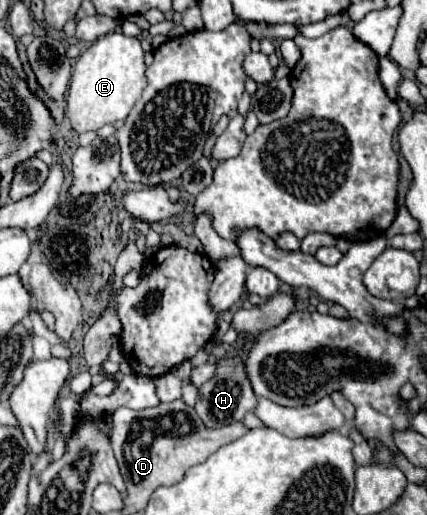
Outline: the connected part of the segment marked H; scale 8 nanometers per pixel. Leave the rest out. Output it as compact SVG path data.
M223 359L223 361L219 361L215 377L211 381L203 383L203 387L199 389L195 411L203 419L203 423L207 423L207 427L217 429L217 427L225 427L229 423L241 421L245 413L255 409L255 403L257 403L257 397L247 381L245 371L241 369L241 363L237 359L229 359L229 361Z

